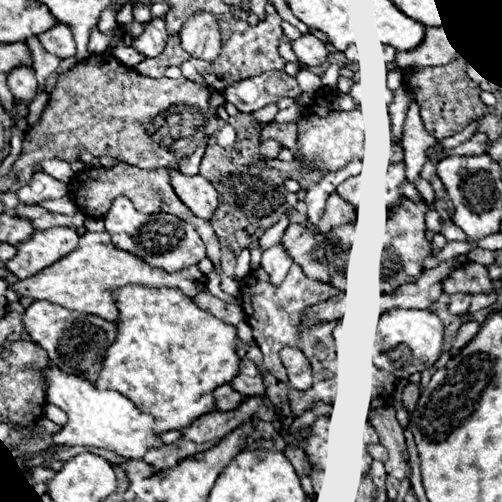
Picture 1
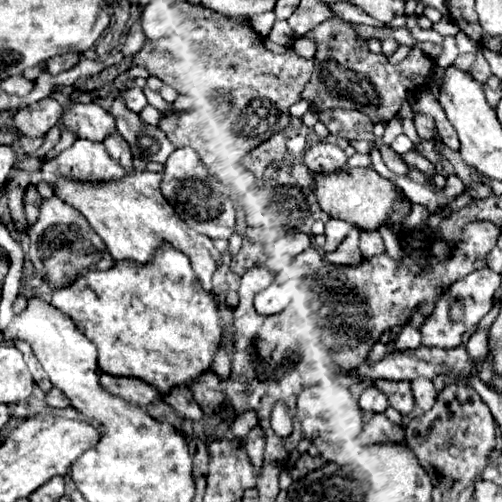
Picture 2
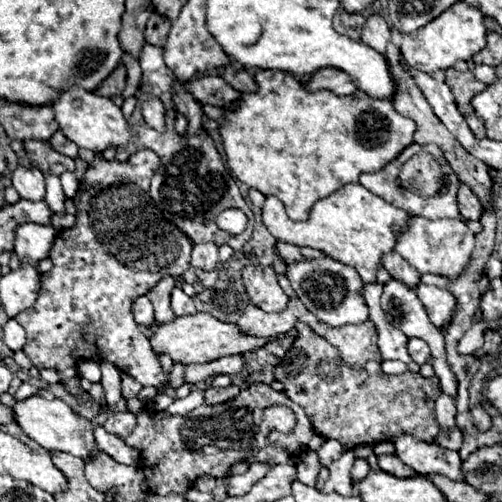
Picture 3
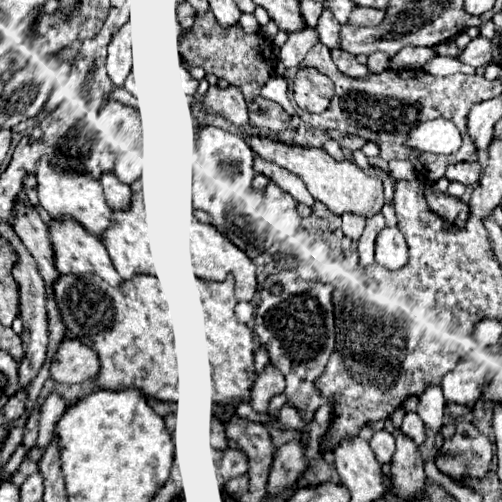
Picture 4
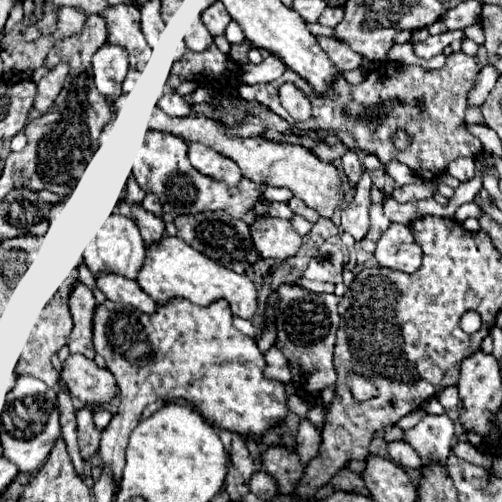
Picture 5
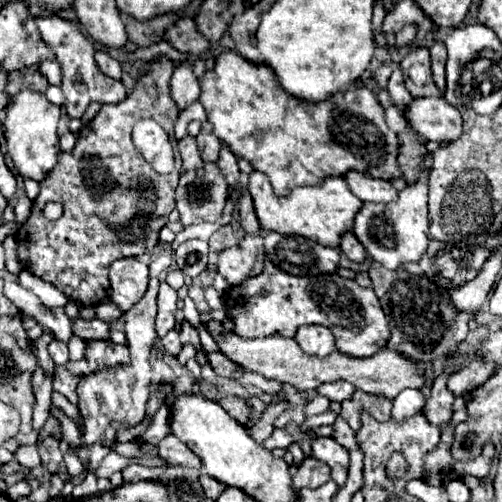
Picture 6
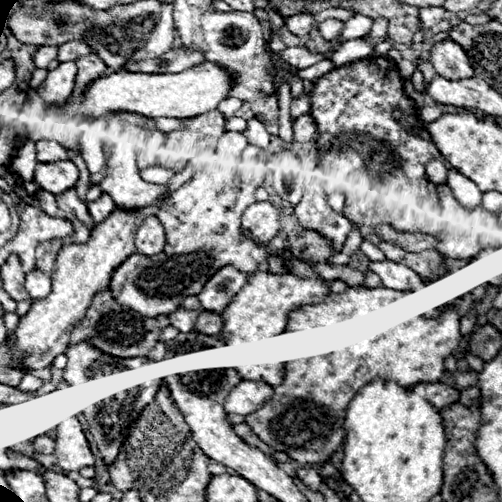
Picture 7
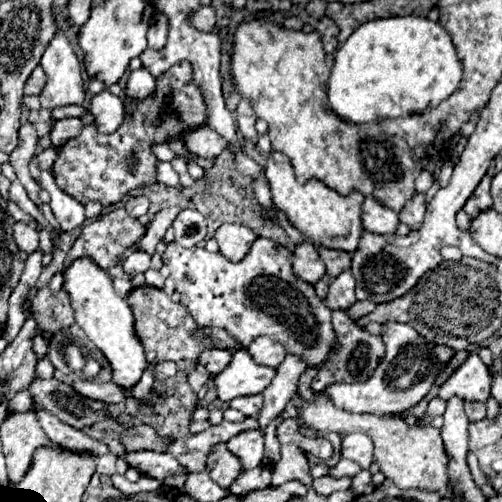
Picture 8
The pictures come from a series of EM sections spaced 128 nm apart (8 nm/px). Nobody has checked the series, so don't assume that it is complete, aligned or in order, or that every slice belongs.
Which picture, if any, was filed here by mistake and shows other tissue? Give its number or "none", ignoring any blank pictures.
none

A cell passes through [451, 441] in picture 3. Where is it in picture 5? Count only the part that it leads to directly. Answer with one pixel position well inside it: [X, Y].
[153, 29]

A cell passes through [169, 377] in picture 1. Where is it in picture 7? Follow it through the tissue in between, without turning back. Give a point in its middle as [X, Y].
[328, 366]

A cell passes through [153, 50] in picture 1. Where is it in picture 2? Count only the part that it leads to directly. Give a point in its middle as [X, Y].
[311, 13]

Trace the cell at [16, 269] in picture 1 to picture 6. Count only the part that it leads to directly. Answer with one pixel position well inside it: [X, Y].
[395, 233]

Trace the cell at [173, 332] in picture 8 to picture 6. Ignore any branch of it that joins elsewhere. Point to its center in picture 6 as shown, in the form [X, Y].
[188, 333]

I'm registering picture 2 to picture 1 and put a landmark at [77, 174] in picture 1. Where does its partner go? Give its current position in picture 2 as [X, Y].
[160, 105]

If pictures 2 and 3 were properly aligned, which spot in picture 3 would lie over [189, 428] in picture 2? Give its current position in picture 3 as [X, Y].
[243, 70]

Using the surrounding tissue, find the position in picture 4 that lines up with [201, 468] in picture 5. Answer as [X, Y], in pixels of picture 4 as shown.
[156, 459]

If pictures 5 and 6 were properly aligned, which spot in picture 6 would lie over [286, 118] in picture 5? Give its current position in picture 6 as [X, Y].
[243, 392]

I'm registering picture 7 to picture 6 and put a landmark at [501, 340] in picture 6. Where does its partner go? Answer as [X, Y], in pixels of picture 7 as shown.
[25, 376]

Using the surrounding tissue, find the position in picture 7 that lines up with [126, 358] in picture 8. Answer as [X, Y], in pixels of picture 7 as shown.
[169, 97]

